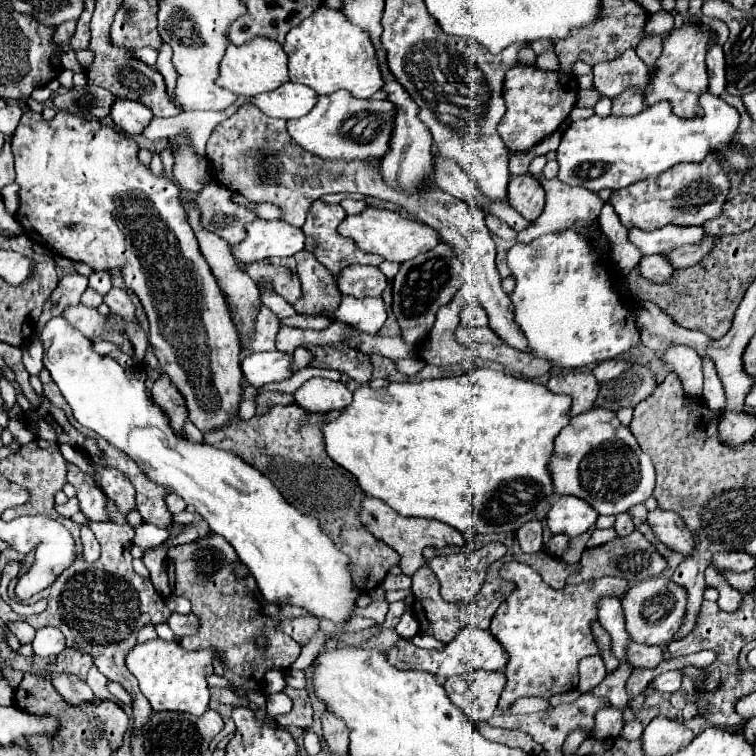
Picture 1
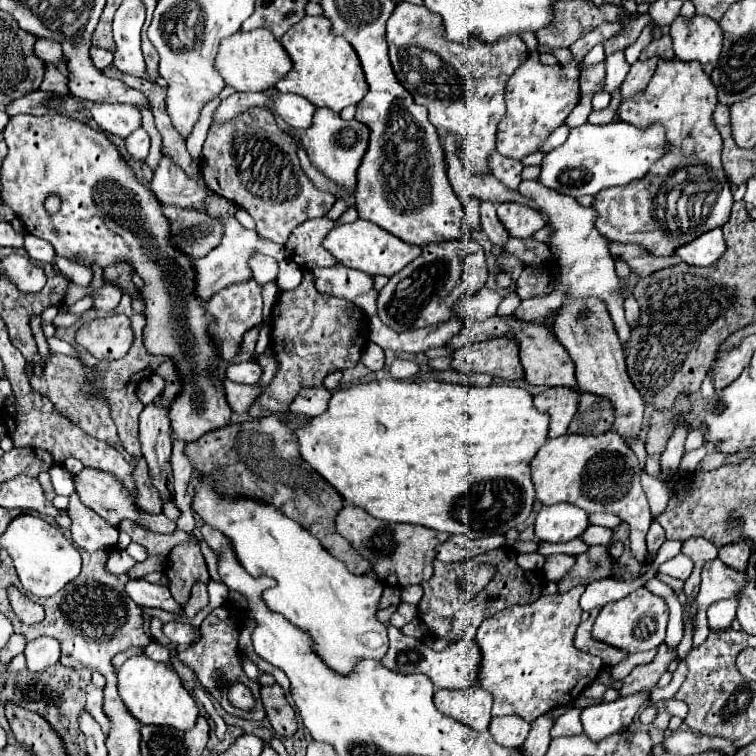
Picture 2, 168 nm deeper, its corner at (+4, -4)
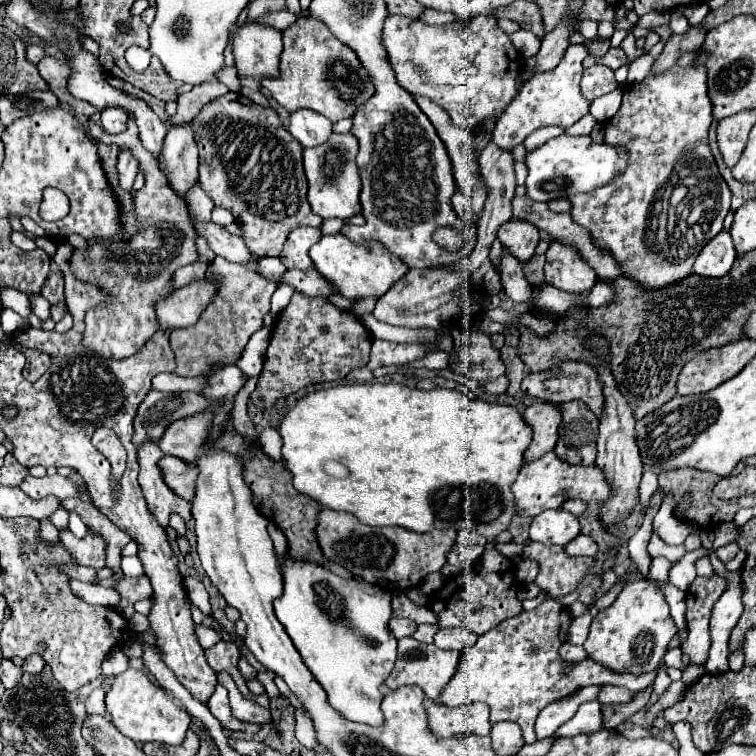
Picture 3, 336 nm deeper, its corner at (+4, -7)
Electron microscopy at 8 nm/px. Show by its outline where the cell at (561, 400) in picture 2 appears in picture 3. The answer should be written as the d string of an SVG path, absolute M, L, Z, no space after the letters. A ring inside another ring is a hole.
M537 403L525 409L523 419L529 421L533 429L533 441L525 451L525 463L529 463L553 451L557 443L557 429L561 423L561 413L551 403Z

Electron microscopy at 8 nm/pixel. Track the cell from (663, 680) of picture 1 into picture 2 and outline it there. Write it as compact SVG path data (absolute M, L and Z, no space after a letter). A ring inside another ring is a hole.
M633 694L633 696L623 696L615 702L609 704L595 704L587 706L581 712L581 722L583 730L591 740L603 740L609 734L617 734L621 730L627 730L629 724L633 722L633 716L641 706L645 706L651 700L649 694Z

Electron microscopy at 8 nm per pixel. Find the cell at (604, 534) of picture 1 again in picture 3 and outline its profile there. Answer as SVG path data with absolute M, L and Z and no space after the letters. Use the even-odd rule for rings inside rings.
M496 538L493 541L495 548L504 556L508 558L513 558L515 555L519 555L524 548L524 545L515 544L513 542L502 543Z

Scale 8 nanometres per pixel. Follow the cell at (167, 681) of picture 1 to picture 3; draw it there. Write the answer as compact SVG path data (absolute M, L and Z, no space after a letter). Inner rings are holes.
M127 669L113 679L111 689L105 695L105 709L111 715L111 723L125 737L129 737L139 745L149 741L157 741L165 745L181 745L191 723L187 711L181 709L163 687L153 683L137 669Z

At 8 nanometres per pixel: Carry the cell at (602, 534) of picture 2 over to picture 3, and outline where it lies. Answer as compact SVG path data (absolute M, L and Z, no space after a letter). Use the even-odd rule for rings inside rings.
M579 535L565 547L565 551L571 557L593 557L597 553L597 543L587 535Z

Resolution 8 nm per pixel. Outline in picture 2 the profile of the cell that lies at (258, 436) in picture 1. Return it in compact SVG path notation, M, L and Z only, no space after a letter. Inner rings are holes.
M285 412L251 422L229 424L211 430L195 442L189 442L185 454L195 464L197 474L209 474L217 478L221 492L237 496L241 494L247 498L255 496L257 500L273 504L285 516L293 518L313 536L317 536L331 556L347 564L349 572L367 574L373 570L373 566L369 566L369 560L361 558L361 554L357 554L357 550L353 550L353 546L349 546L349 542L345 542L345 538L341 538L341 534L337 534L335 530L335 514L345 506L345 500L341 498L341 494L337 494L337 490L333 490L333 486L329 486L329 482L325 482L325 478L321 478L303 458L299 458L301 454L297 448L295 426L305 426L305 422L309 420L311 418L307 416Z

